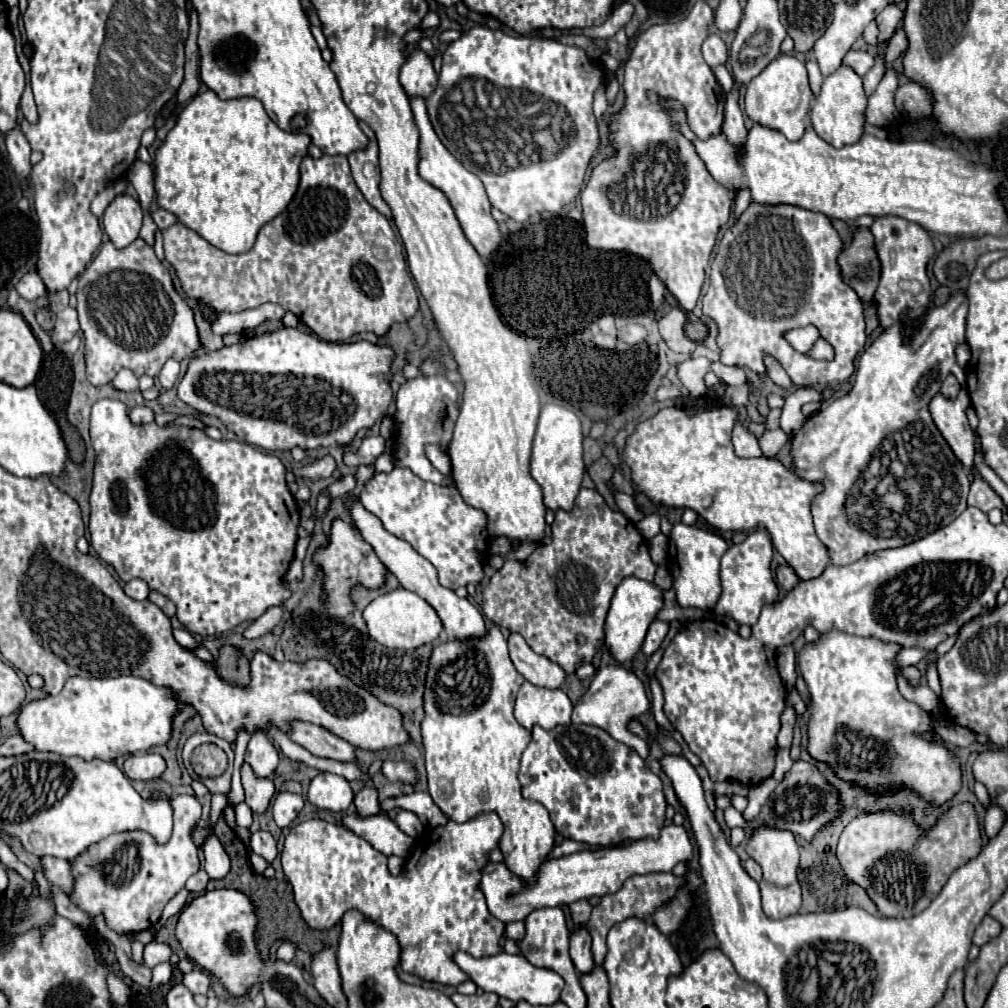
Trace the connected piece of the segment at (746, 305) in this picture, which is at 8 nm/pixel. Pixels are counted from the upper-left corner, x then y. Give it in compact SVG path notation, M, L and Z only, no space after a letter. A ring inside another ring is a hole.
M749 204L741 218L723 234L719 242L717 256L711 264L711 284L703 296L703 312L711 316L719 326L717 346L721 350L721 364L751 368L753 372L765 372L763 354L773 354L785 372L789 374L795 388L811 386L833 386L845 382L855 366L855 356L865 348L865 320L863 320L863 302L855 290L845 284L837 258L841 254L843 242L833 228L831 220L819 212L807 212L803 208L763 208L759 204ZM815 324L819 334L835 348L835 358L831 362L811 360L809 356L793 350L783 332L799 326Z

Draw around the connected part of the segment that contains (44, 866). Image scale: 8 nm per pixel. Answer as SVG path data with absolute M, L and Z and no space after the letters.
M43 856L41 858L41 872L47 878L49 886L59 888L63 894L71 896L73 886L75 886L75 878L71 874L71 860L61 860L61 858L53 858L53 856Z

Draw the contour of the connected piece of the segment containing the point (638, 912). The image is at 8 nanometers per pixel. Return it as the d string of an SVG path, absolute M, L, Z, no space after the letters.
M653 872L653 874L643 874L643 876L631 876L623 882L621 890L617 890L615 894L605 894L601 896L601 902L597 906L593 906L591 910L591 918L587 922L587 930L593 938L593 958L595 958L595 964L601 966L603 964L603 958L607 954L607 944L605 944L605 938L607 938L607 932L613 924L617 922L623 922L631 916L639 916L639 918L647 918L649 914L653 914L659 906L667 904L677 888L683 884L683 878L677 878L673 876L671 872Z

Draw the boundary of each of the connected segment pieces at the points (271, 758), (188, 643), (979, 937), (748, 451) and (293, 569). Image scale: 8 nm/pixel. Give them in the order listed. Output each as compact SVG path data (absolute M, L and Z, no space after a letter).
M257 728L253 732L249 746L247 746L245 760L255 768L257 776L269 778L275 772L279 764L279 754L277 754L277 748L273 746L273 740L263 728Z
M175 630L173 634L175 634L175 640L177 640L181 646L191 648L191 650L193 650L193 648L199 648L199 642L197 642L187 630Z
M985 916L985 918L981 920L981 924L977 926L977 930L975 930L973 944L977 944L977 946L981 948L981 946L985 946L987 942L991 942L993 938L997 938L997 936L1001 934L1001 930L1003 930L1003 926L1001 926L997 920L993 920L991 916Z
M739 420L733 426L733 446L735 446L735 454L741 458L755 458L761 456L761 448L759 448L759 440L753 432L749 432Z
M294 558L284 576L284 580L287 582L293 582L302 578L302 561Z

